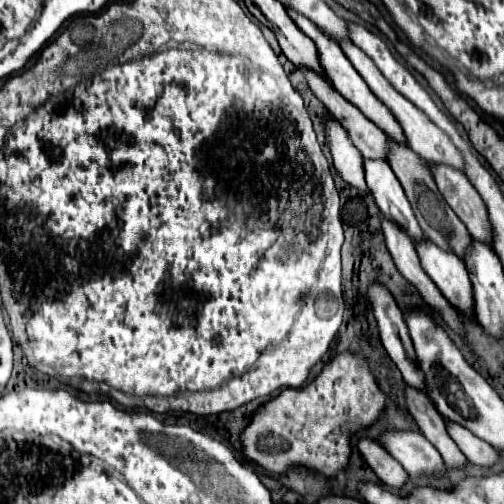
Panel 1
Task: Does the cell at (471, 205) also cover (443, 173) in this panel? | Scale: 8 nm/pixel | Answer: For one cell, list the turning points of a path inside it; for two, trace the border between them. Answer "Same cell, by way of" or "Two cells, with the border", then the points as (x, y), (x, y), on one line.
Same cell, by way of (462, 182)

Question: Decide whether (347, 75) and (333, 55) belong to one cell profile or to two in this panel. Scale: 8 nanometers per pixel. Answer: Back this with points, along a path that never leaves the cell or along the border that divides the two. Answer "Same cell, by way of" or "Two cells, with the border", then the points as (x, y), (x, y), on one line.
Same cell, by way of (341, 65)

